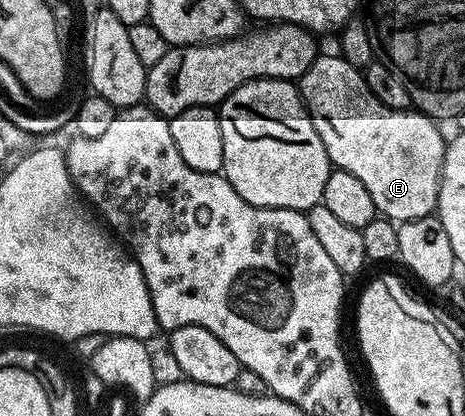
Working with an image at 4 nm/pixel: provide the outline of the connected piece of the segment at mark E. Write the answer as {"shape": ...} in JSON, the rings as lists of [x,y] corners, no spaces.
{"shape":[[[337,53],[318,54],[301,76],[299,90],[315,125],[315,133],[319,133],[319,141],[323,141],[327,149],[330,164],[336,170],[351,173],[351,177],[363,181],[367,193],[371,193],[371,201],[375,201],[378,212],[384,218],[402,224],[436,212],[447,146],[446,136],[441,136],[441,131],[437,128],[440,127],[438,120],[416,109],[387,109],[387,105],[383,105],[375,97],[375,93],[367,89],[364,74]]]}

